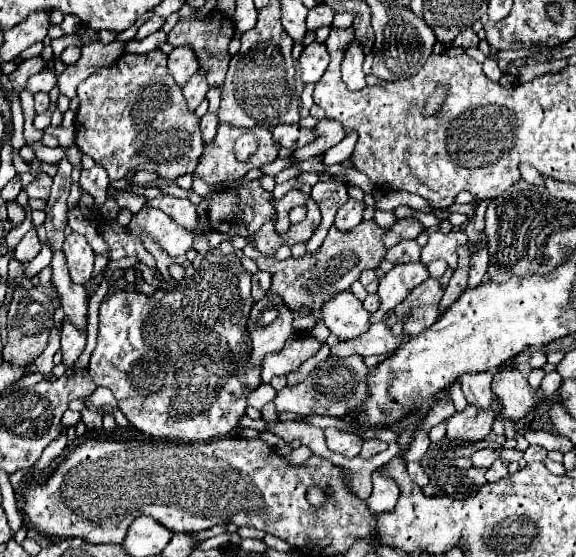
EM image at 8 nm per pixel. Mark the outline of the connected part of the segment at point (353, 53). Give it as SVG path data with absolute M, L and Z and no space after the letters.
M352 42L350 50L346 50L344 62L342 62L342 80L346 82L348 90L362 90L366 86L366 78L362 72L364 54L358 50L358 42Z

